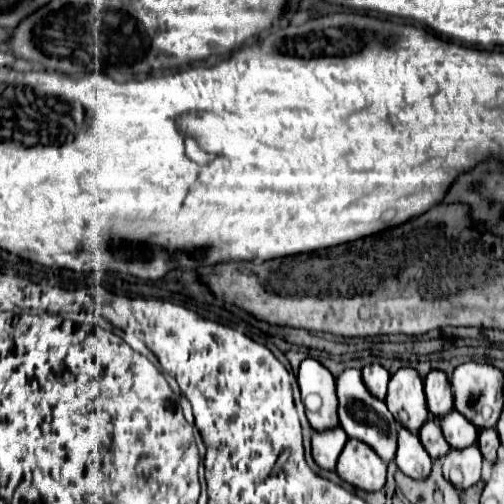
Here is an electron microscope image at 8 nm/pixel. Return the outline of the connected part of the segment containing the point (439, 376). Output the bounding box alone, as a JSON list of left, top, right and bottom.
[424,371,454,417]

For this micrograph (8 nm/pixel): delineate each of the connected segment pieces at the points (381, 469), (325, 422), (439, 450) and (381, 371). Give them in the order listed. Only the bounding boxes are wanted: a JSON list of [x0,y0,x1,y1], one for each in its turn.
[[336,439,386,491],[298,359,338,431],[420,419,450,459],[362,365,390,401]]

